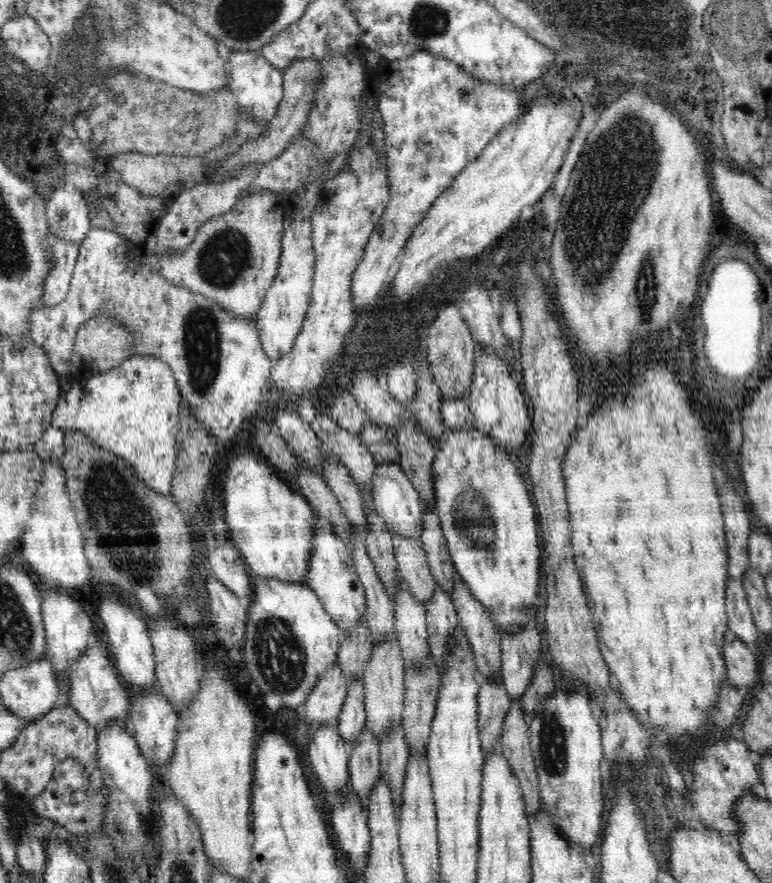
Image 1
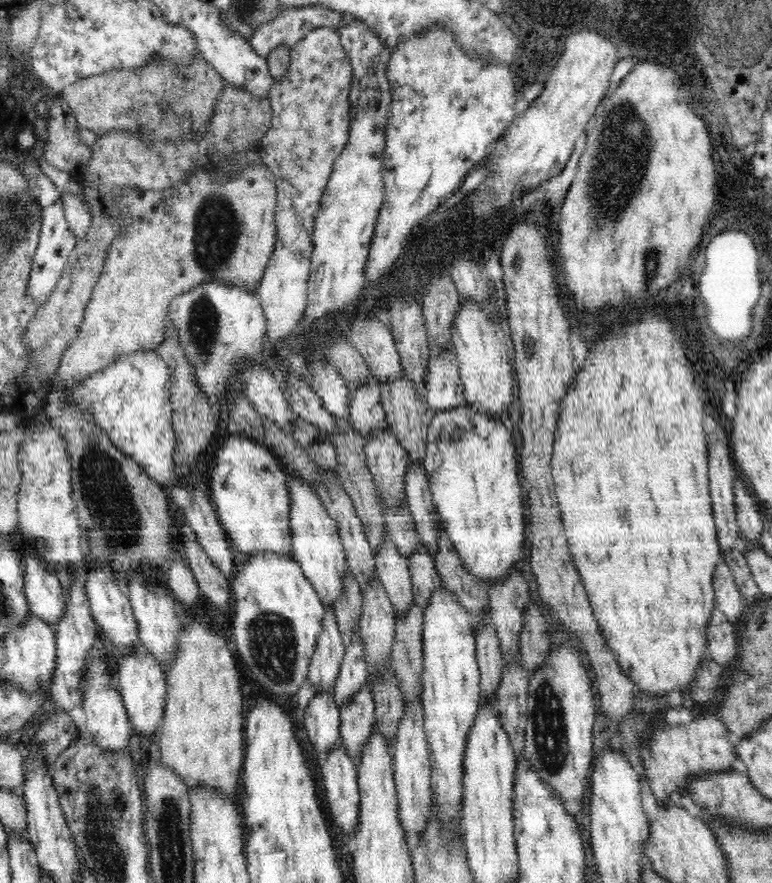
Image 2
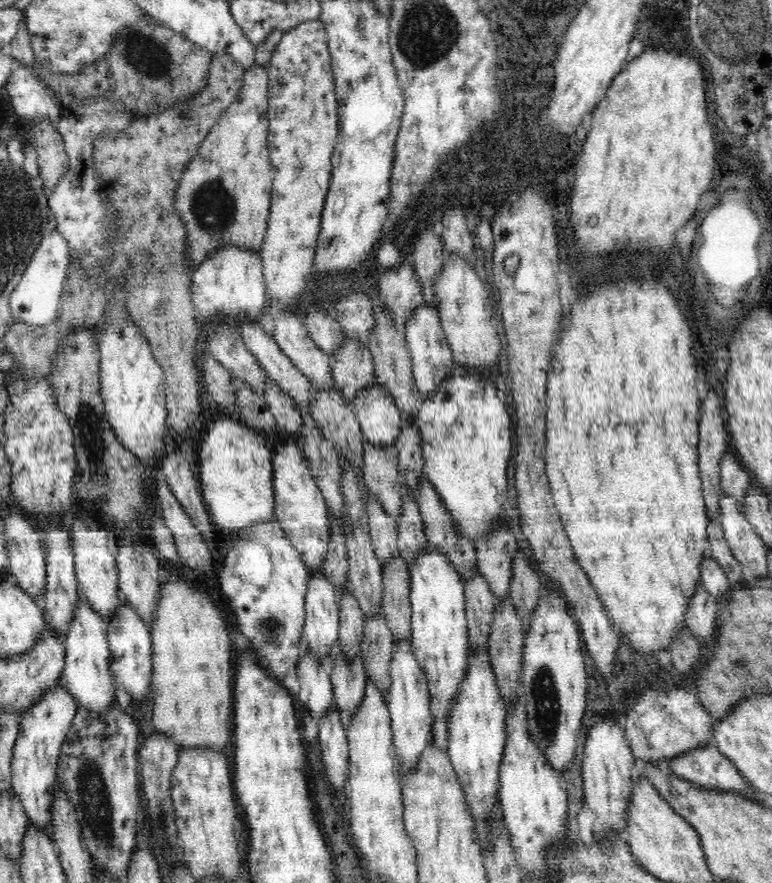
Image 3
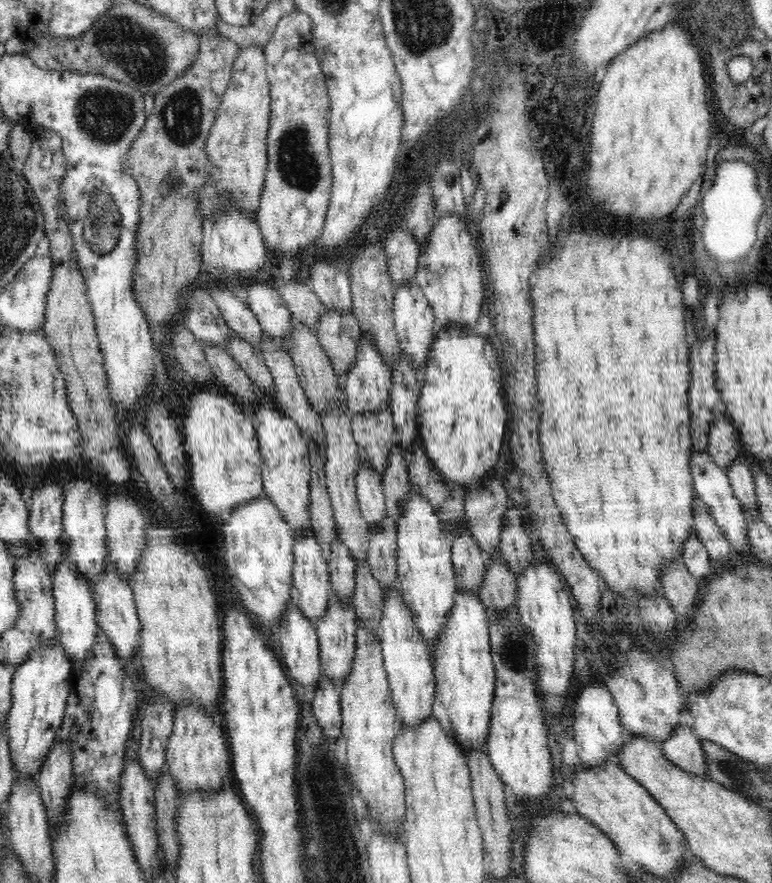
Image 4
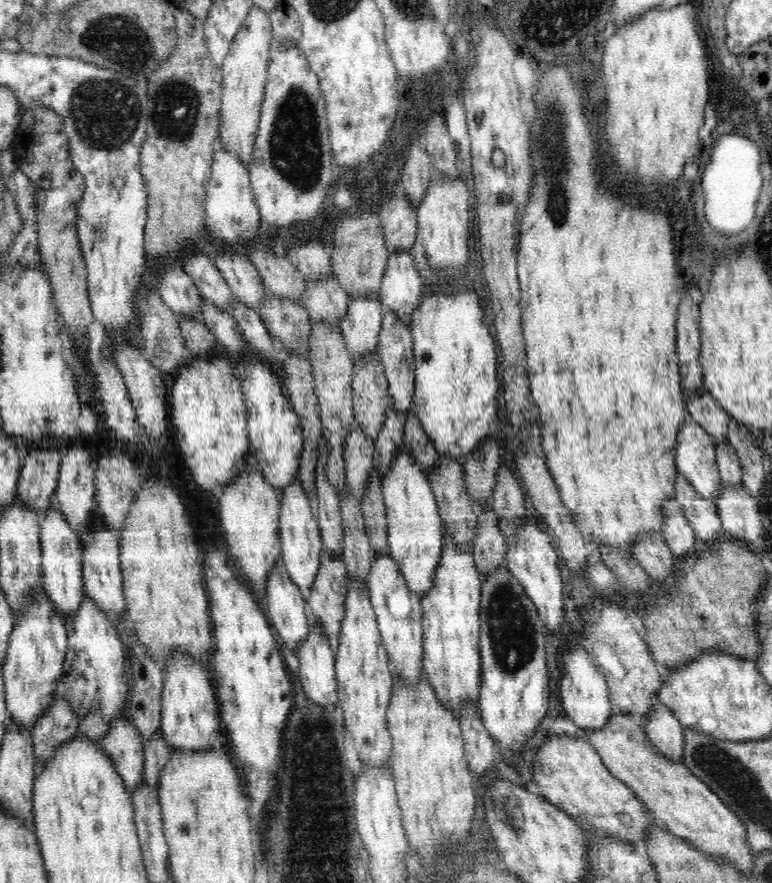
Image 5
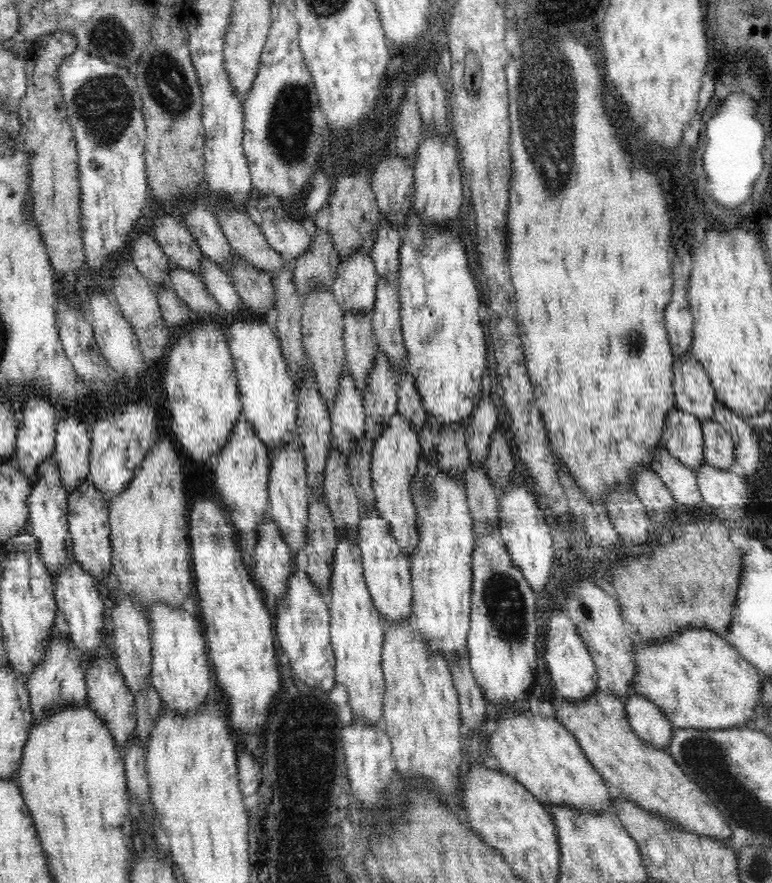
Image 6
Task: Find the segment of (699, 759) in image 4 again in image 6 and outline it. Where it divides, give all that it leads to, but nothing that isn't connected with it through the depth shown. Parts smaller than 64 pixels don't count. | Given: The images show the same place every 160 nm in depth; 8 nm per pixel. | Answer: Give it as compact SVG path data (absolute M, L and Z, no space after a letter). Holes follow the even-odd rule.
M632 694L624 703L629 723L638 738L667 752L674 726L663 711L638 694Z

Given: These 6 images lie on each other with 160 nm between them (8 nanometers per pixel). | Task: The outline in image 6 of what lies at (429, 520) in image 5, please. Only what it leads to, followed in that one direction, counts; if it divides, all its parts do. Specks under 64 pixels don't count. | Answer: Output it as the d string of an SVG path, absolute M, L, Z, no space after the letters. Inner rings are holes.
M399 412L394 413L387 421L382 436L374 442L371 450L371 481L376 498L376 510L390 523L390 532L396 537L398 545L402 546L404 555L409 558L409 552L418 542L418 529L415 528L416 509L409 488L421 452L420 435Z

